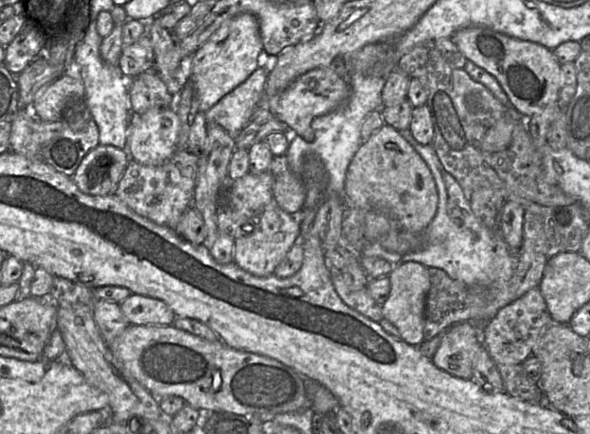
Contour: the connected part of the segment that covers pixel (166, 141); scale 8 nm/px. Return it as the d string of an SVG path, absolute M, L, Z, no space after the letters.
M152 108L143 114L131 113L126 146L132 160L158 166L176 150L180 120L174 108Z

